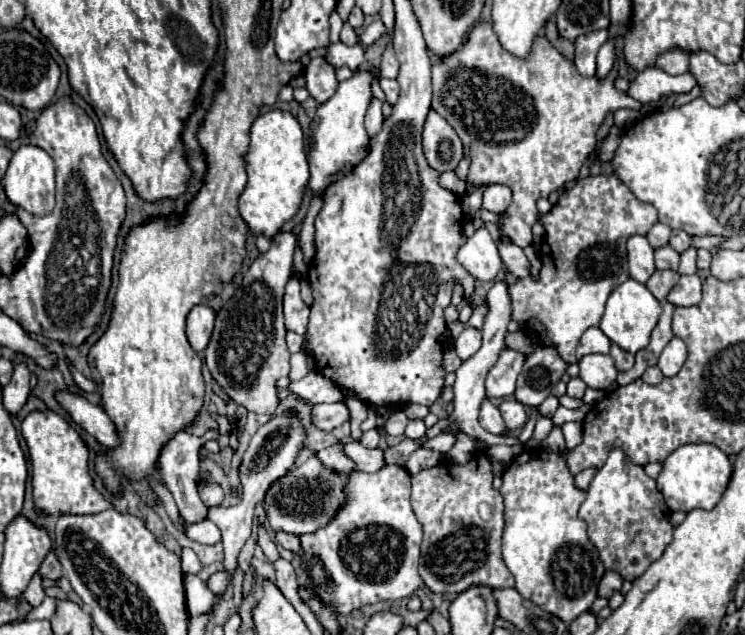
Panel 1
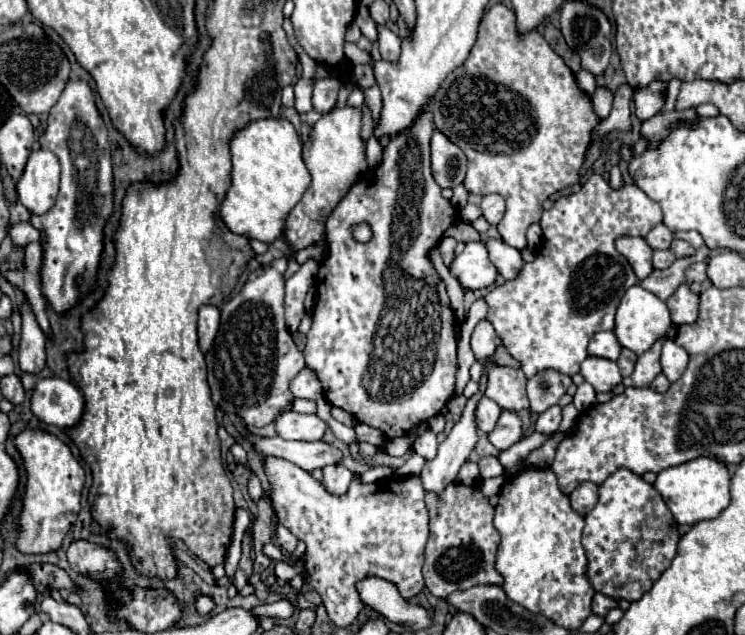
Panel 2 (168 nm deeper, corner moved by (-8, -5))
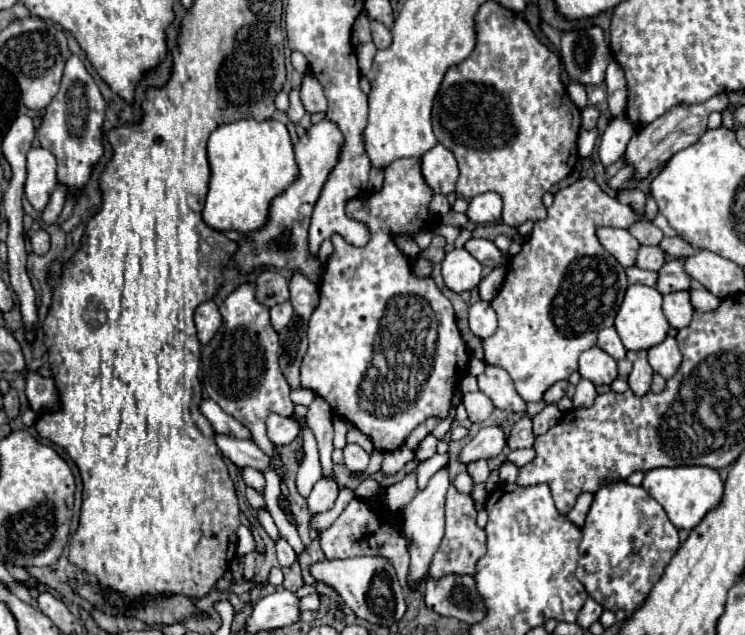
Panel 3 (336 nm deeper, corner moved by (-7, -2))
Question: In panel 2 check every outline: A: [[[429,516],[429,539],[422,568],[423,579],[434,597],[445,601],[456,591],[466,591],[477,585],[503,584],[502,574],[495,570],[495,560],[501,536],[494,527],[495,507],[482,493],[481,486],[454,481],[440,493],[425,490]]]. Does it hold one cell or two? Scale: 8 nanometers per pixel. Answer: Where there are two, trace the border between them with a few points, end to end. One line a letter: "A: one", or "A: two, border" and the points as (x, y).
A: one

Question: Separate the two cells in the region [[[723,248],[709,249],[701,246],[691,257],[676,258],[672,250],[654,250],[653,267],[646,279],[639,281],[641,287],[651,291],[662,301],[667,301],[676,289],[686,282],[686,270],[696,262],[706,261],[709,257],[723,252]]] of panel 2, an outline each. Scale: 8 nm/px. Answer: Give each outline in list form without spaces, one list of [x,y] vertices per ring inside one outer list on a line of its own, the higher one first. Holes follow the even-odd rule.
[[[707,245],[701,246],[691,257],[677,258],[667,269],[651,271],[646,279],[639,281],[639,284],[662,301],[667,301],[676,289],[686,282],[686,270],[692,264],[706,261],[709,257],[716,256],[724,250],[723,248],[709,249]]]
[[[654,250],[652,258],[654,270],[667,269],[676,259],[672,250]]]

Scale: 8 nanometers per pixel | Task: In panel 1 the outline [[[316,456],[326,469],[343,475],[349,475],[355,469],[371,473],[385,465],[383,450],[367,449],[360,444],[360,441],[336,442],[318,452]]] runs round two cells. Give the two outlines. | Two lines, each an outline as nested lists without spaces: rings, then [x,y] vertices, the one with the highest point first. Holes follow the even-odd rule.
[[[348,441],[342,443],[340,449],[347,458],[354,462],[355,469],[361,472],[371,473],[380,470],[385,465],[383,450],[380,448],[367,449],[360,444],[360,441]]]
[[[336,442],[336,444],[318,452],[316,456],[329,471],[349,475],[352,470],[355,470],[355,464],[342,453],[341,445],[342,443]]]

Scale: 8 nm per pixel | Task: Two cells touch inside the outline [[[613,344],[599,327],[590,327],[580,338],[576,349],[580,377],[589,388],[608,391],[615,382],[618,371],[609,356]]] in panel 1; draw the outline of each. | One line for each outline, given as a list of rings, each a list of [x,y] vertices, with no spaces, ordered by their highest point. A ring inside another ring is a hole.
[[[590,327],[580,338],[576,349],[576,357],[581,360],[587,354],[609,354],[613,344],[599,327]]]
[[[587,354],[578,361],[578,366],[581,368],[581,380],[594,390],[608,391],[619,371],[609,354]]]

